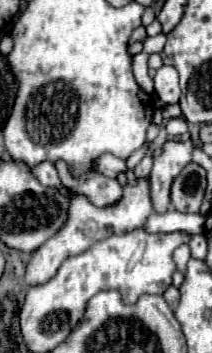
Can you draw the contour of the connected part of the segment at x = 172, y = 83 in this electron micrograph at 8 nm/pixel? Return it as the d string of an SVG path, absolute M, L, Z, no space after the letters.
M163 65L161 69L157 69L155 75L155 94L157 100L155 108L162 109L165 105L176 104L179 101L179 75L175 71L175 67Z

